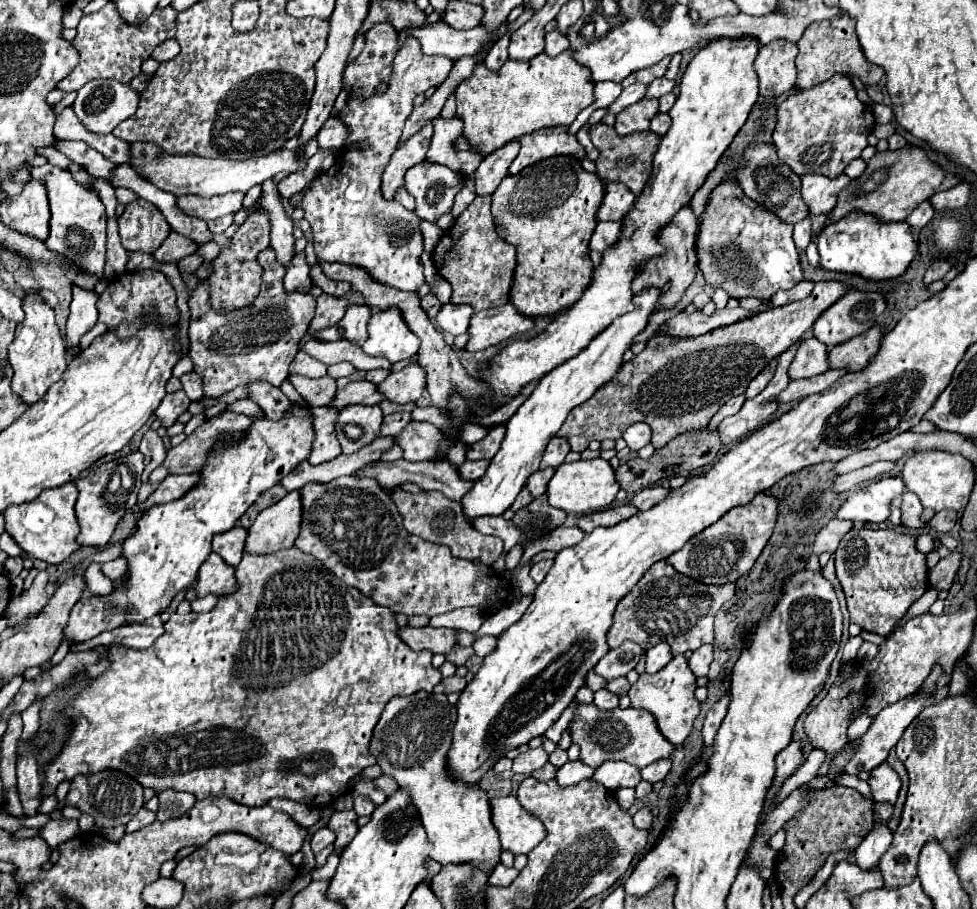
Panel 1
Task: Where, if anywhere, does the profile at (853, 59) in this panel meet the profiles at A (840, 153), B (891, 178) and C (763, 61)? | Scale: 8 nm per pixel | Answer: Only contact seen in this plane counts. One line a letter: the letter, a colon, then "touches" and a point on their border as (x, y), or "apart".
A: touches (823, 81)
B: apart
C: touches (795, 64)

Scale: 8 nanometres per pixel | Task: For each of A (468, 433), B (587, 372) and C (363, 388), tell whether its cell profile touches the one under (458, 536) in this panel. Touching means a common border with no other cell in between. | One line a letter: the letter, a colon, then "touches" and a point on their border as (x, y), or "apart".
A: apart
B: touches (463, 514)
C: apart

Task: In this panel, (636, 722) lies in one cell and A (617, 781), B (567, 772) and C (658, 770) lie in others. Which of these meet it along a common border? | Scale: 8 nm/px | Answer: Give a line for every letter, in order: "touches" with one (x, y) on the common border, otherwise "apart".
A: touches (620, 760)
B: touches (586, 765)
C: touches (655, 760)

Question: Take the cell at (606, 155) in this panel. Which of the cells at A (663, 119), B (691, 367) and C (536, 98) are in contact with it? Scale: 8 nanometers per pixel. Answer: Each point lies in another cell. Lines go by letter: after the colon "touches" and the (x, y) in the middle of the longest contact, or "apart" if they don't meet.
A: touches (655, 133)
B: apart
C: apart

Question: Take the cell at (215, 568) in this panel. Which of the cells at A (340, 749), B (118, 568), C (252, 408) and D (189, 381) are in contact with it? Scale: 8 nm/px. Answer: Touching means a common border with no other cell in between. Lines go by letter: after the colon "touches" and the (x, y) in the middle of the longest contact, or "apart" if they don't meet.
A: touches (237, 584)
B: apart
C: apart
D: apart

